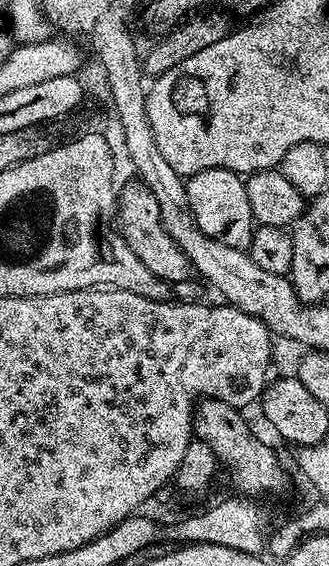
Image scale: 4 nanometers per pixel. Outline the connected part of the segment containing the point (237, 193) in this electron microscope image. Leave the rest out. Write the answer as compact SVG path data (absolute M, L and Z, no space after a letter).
M206 169L197 175L187 176L186 184L189 205L203 234L238 248L246 249L252 244L254 220L250 197L246 197L246 182L241 176L226 169Z

